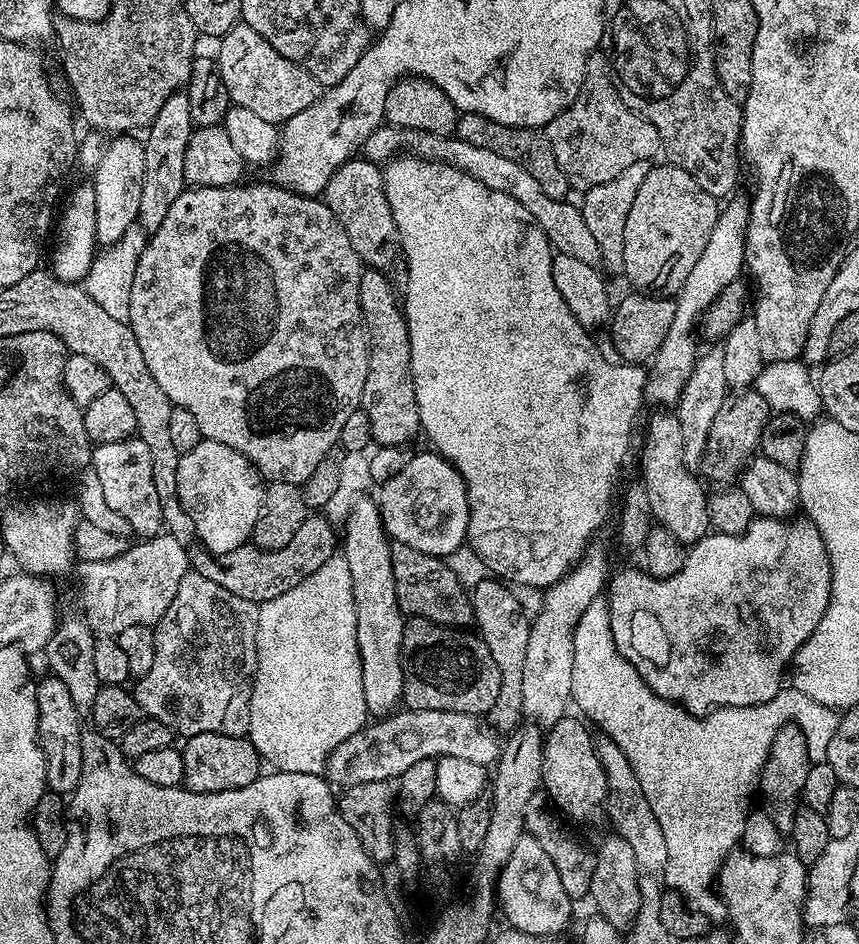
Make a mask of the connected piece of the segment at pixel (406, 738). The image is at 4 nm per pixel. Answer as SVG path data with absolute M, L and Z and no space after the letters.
M404 708L393 712L390 716L365 724L362 730L358 730L358 734L350 734L350 738L346 738L346 742L339 744L328 755L328 761L324 764L323 775L329 784L346 789L350 786L358 786L362 782L395 781L403 772L410 770L410 766L414 766L414 762L442 756L466 758L470 762L492 766L500 759L501 749L501 737L481 717L462 714L454 710Z

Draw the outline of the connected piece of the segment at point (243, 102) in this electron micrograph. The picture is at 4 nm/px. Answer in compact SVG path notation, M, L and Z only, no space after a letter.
M238 22L226 35L219 37L220 53L214 56L220 68L224 83L223 91L228 93L229 101L237 108L245 108L266 122L283 126L294 114L311 108L322 95L322 86L298 62L282 58L262 34L250 30L243 22Z

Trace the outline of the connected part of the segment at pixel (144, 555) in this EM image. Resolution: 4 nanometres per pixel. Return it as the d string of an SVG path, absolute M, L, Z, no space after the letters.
M167 534L149 536L133 543L121 556L110 558L106 562L81 563L80 568L80 604L84 607L83 619L88 621L89 628L97 637L116 637L126 626L155 626L166 614L170 602L174 602L174 594L178 594L178 582L190 570L186 550L178 542L178 538Z

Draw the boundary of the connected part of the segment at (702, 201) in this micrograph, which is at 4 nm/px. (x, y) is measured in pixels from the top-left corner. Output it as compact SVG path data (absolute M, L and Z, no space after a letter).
M667 162L649 167L626 218L623 279L628 279L635 291L675 297L706 250L720 209L717 197L706 194L686 170Z

